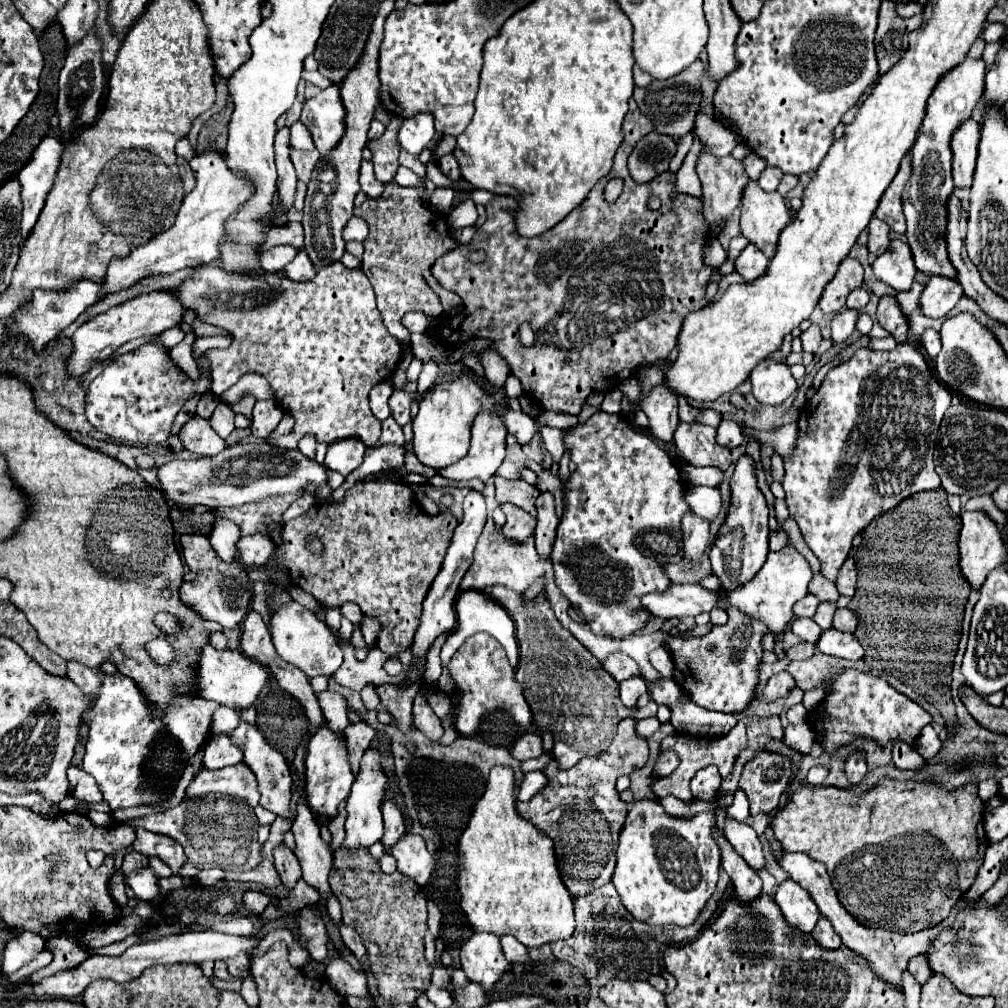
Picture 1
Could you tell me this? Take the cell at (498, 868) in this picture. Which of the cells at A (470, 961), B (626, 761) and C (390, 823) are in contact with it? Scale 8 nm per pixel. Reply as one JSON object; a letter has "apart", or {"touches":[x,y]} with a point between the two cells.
{"A":{"touches":[488,932]},"B":{"touches":[553,847]},"C":"apart"}

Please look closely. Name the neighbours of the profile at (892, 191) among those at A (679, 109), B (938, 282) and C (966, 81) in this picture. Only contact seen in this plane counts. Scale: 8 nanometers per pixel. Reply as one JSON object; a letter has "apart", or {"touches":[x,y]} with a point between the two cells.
{"A":"apart","B":"apart","C":{"touches":[903,192]}}

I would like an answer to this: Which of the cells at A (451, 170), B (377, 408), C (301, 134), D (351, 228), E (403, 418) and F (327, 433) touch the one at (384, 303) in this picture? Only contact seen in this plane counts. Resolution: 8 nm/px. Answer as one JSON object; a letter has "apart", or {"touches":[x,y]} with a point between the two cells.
{"A":"apart","B":"apart","C":"apart","D":{"touches":[366,225]},"E":"apart","F":{"touches":[378,309]}}

